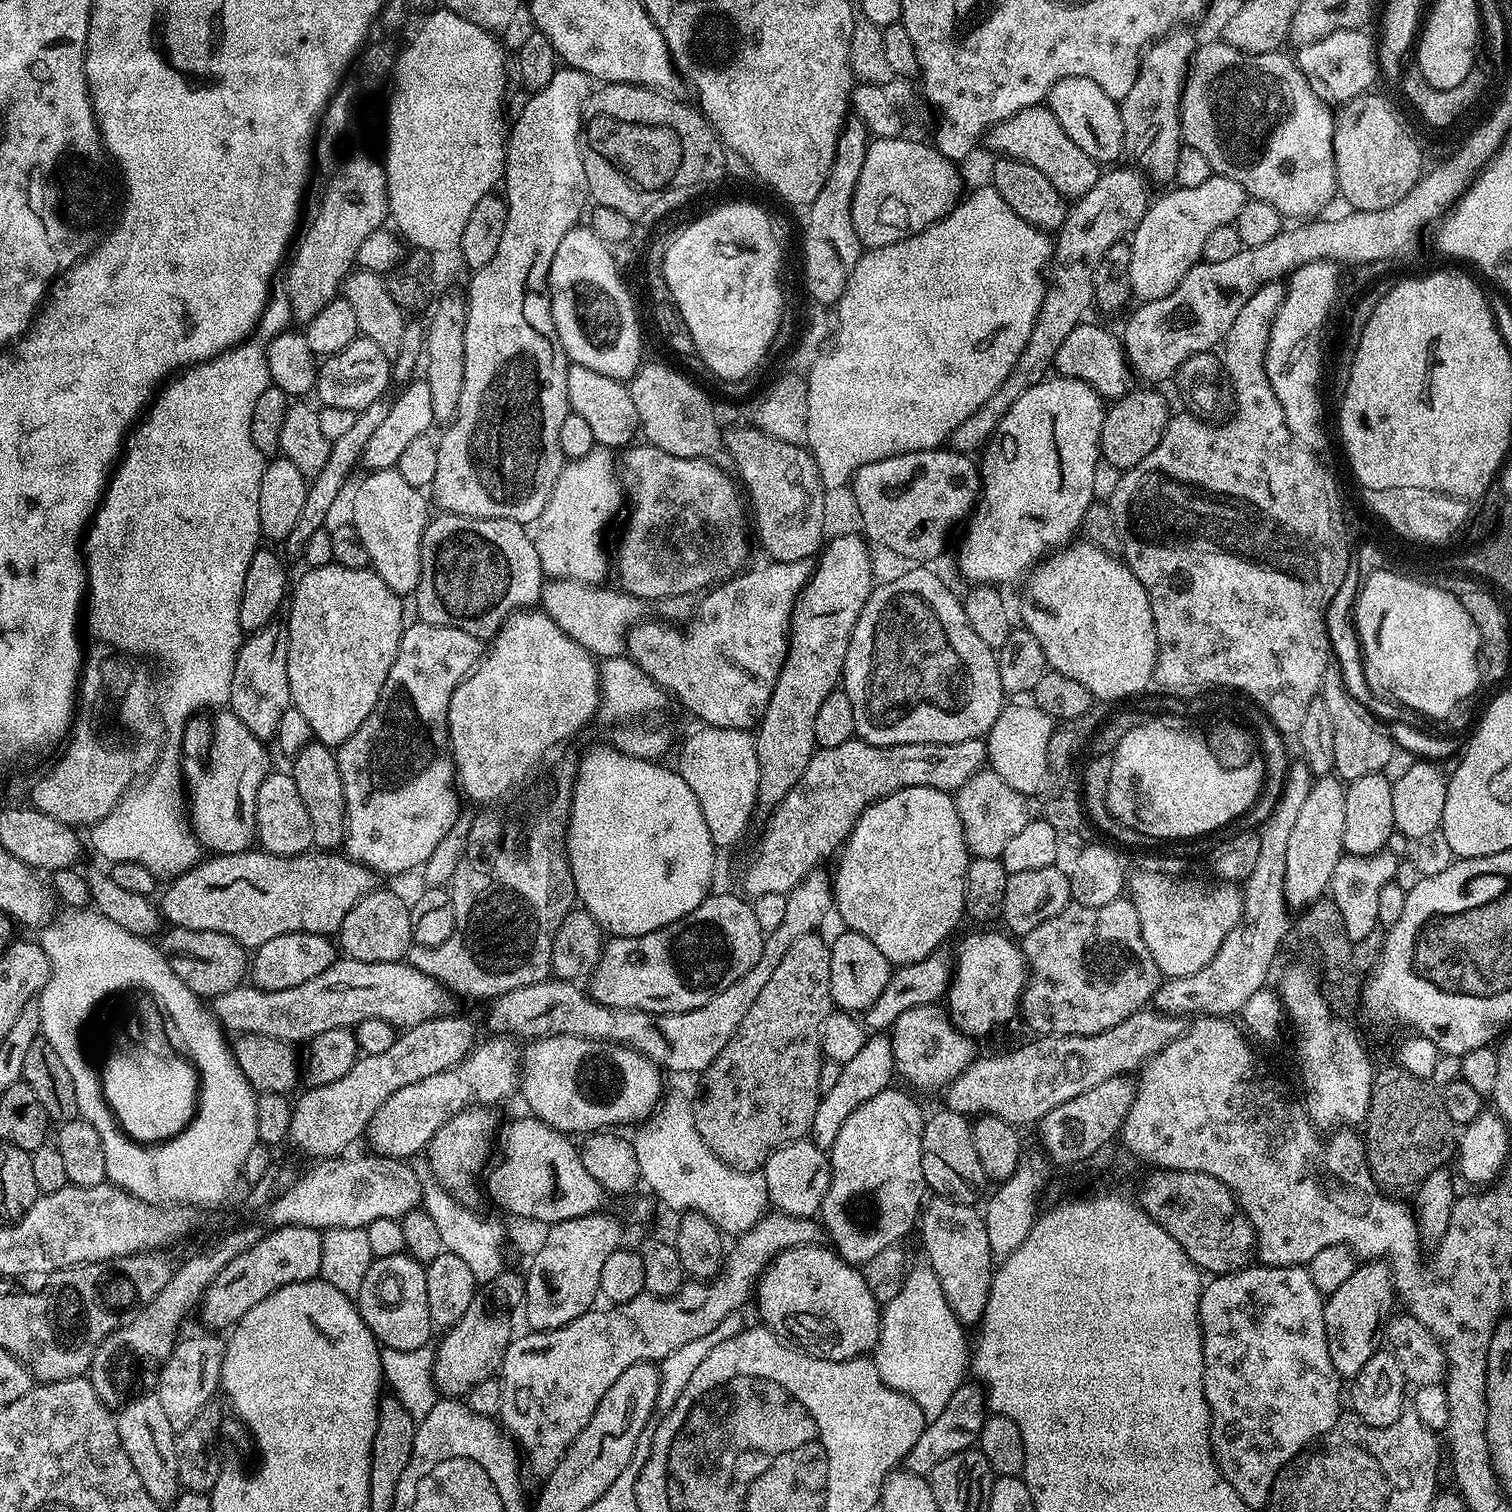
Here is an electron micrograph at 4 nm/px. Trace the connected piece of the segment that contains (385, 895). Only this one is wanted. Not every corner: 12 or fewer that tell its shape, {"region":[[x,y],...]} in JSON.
{"region":[[367,892],[342,918],[338,948],[358,962],[403,961],[409,905]]}

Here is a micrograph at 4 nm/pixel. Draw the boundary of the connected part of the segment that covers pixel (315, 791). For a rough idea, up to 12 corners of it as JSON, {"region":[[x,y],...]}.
{"region":[[313,742],[290,774],[312,843],[344,843],[346,798],[336,752]]}

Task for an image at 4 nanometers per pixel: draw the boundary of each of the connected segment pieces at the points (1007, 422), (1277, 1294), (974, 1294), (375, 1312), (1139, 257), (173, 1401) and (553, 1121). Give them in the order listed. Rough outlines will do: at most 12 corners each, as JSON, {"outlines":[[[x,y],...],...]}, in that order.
{"outlines":[[[1030,386],[979,457],[960,540],[976,586],[1073,543],[1105,401]],[[1307,1267],[1200,1293],[1208,1441],[1260,1510],[1342,1415]],[[934,1196],[918,1222],[927,1263],[965,1326],[994,1271],[983,1215]],[[373,1259],[354,1299],[383,1347],[432,1340],[425,1265]],[[1215,174],[1155,197],[1130,233],[1133,297],[1170,294],[1242,185]],[[177,1339],[154,1394],[173,1432],[220,1388],[225,1341]],[[542,1036],[527,1111],[565,1134],[653,1115],[662,1072],[626,1044]]]}

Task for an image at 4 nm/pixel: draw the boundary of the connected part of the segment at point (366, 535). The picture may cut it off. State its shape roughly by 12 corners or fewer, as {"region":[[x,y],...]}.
{"region":[[369,471],[350,523],[372,571],[404,598],[420,581],[425,493]]}

